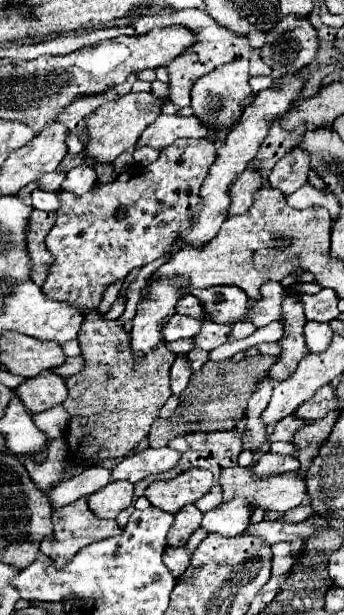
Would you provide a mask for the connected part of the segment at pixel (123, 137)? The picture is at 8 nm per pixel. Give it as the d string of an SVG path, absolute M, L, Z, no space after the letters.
M129 92L123 98L119 98L117 102L109 102L103 104L101 108L97 108L95 112L91 112L85 118L85 132L87 132L87 146L83 150L83 154L91 160L95 160L97 164L111 164L121 152L125 152L127 148L135 146L141 132L155 122L155 118L161 114L161 100L157 100L151 92Z

